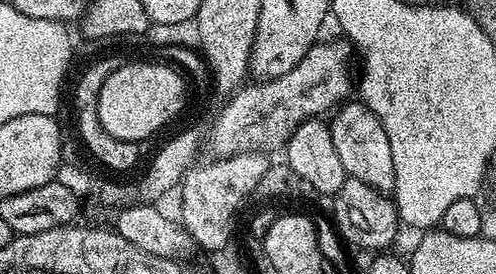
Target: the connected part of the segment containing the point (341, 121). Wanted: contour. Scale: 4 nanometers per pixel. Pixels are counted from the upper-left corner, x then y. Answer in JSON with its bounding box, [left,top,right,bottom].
[328,100,393,191]

